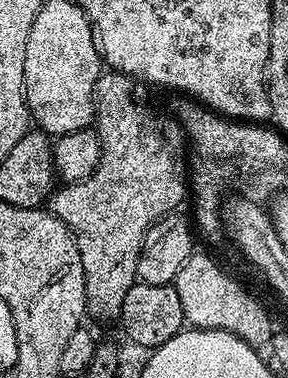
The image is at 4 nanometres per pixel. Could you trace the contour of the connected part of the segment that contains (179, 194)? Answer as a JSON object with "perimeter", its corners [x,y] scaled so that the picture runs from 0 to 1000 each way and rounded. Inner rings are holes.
{"perimeter":[[[368,185],[347,204],[337,206],[337,235],[330,243],[330,344],[344,373],[351,376],[351,423],[330,447],[330,458],[316,458],[316,468],[302,468],[271,484],[229,484],[201,492],[188,503],[177,524],[167,529],[167,556],[219,582],[219,587],[253,611],[253,624],[267,632],[267,656],[281,672],[288,690],[288,722],[295,725],[295,817],[306,841],[354,844],[358,852],[378,854],[417,847],[420,820],[427,817],[427,786],[441,786],[441,765],[455,765],[465,749],[479,746],[476,704],[483,701],[483,669],[490,651],[503,635],[503,622],[517,614],[556,579],[576,569],[618,556],[615,537],[628,537],[649,526],[649,474],[639,460],[615,455],[615,378],[594,360],[573,349],[566,328],[545,317],[545,304],[524,286],[503,275],[497,254],[476,243],[483,230],[479,212],[455,198],[434,198],[424,188]]]}

